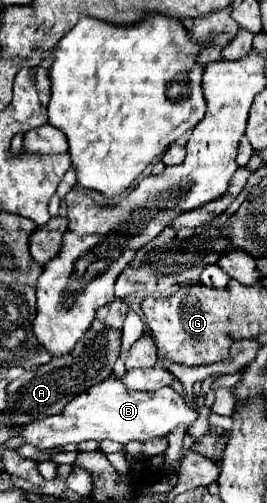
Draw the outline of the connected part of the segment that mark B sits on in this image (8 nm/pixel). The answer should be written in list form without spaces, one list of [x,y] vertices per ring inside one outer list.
[[[106,379],[88,391],[74,397],[60,415],[46,417],[42,421],[34,421],[22,429],[22,437],[26,443],[32,443],[40,449],[52,449],[62,447],[68,443],[80,443],[80,441],[102,441],[110,439],[116,443],[130,443],[130,441],[152,441],[160,437],[168,437],[170,431],[176,429],[176,425],[194,425],[198,419],[198,413],[190,409],[184,403],[184,397],[176,393],[172,387],[162,387],[158,391],[130,391],[126,389],[120,379]]]

